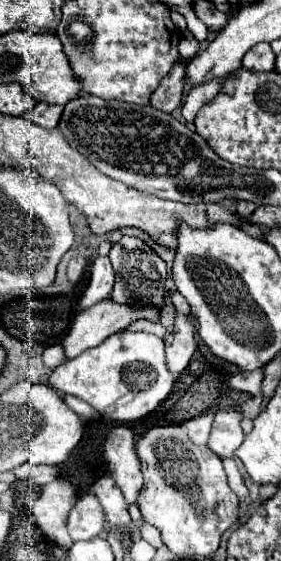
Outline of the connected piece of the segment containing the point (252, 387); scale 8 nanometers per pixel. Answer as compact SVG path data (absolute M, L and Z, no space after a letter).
M256 369L256 371L242 371L242 373L236 373L236 375L230 375L230 377L226 379L226 383L228 383L232 389L246 391L246 393L250 393L250 395L262 397L262 379L264 379L262 369Z

